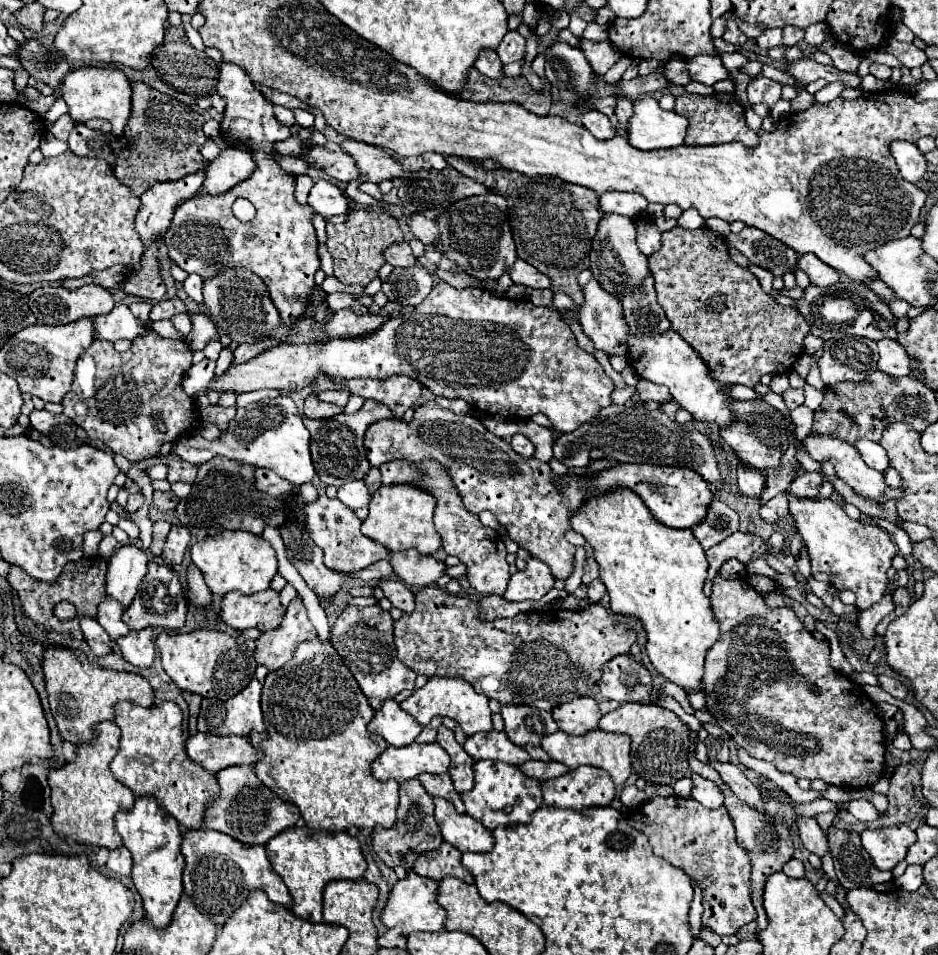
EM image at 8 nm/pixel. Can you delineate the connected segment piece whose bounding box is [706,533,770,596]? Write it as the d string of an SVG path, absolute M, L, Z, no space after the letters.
M732 534L726 540L722 540L720 544L716 544L714 548L710 548L706 552L706 558L710 562L710 572L708 572L708 580L706 580L706 596L710 596L710 586L712 586L712 578L716 576L720 566L730 560L730 558L738 558L740 562L748 562L756 556L764 556L770 550L766 548L766 544L750 534Z

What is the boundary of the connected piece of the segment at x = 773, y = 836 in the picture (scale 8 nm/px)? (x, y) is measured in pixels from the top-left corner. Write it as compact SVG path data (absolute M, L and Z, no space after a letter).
M722 790L724 792L724 802L726 802L726 808L734 820L734 826L736 826L736 834L738 834L738 842L740 846L744 846L744 850L748 852L750 856L750 862L752 862L752 902L754 902L754 908L758 912L758 918L756 918L756 936L758 932L762 932L768 924L768 916L766 916L766 910L762 910L762 892L764 892L764 884L768 880L770 874L774 872L780 872L782 866L792 858L792 852L794 852L794 846L792 846L792 840L788 836L788 822L786 822L786 816L784 812L780 810L780 802L774 798L774 796L766 796L764 794L764 802L766 802L766 814L760 814L756 812L754 808L746 806L744 802L740 802L732 792L728 790Z

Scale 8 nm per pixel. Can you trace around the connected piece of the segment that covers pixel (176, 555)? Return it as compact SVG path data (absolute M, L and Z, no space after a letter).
M174 524L170 528L170 534L168 534L166 544L164 544L164 552L162 552L164 562L170 564L170 566L180 564L182 558L184 558L186 548L188 548L188 544L190 544L190 532L184 526Z

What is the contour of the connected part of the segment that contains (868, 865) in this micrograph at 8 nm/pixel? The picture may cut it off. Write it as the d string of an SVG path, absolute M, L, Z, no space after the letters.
M830 828L828 844L830 844L830 852L834 856L836 878L844 888L848 888L848 890L860 888L860 886L874 888L874 886L890 882L894 878L890 870L882 872L882 870L874 868L870 854L862 848L860 834Z

